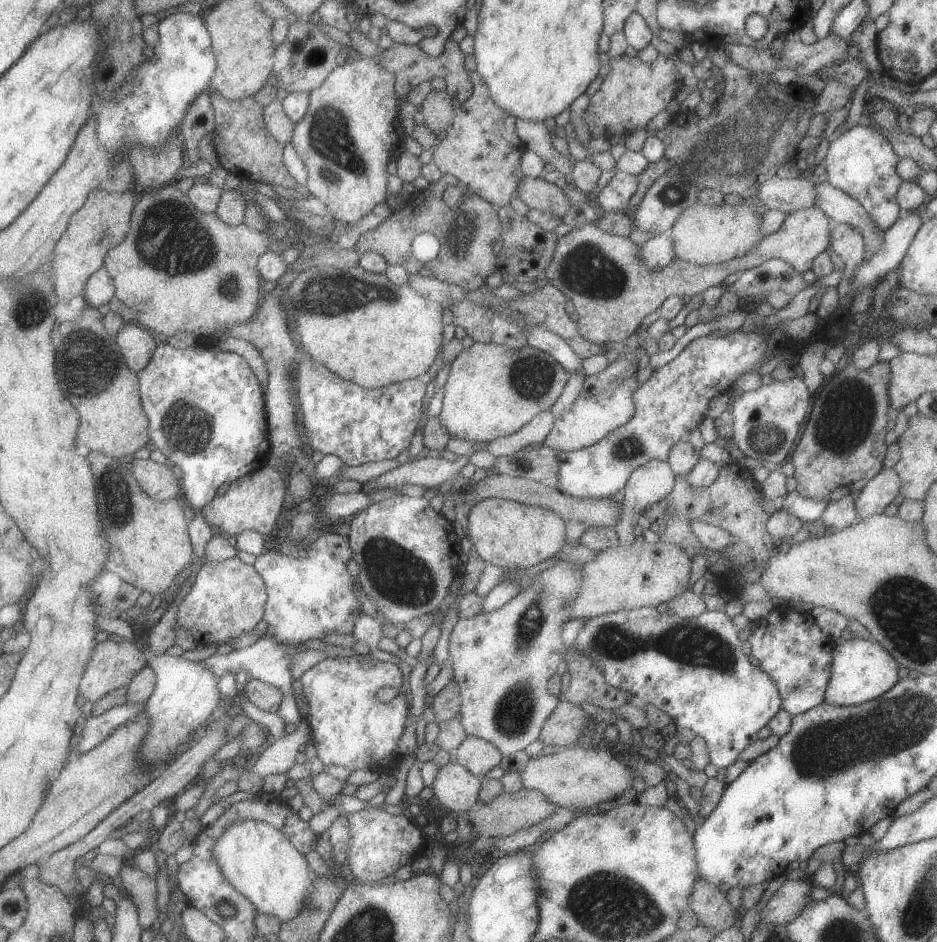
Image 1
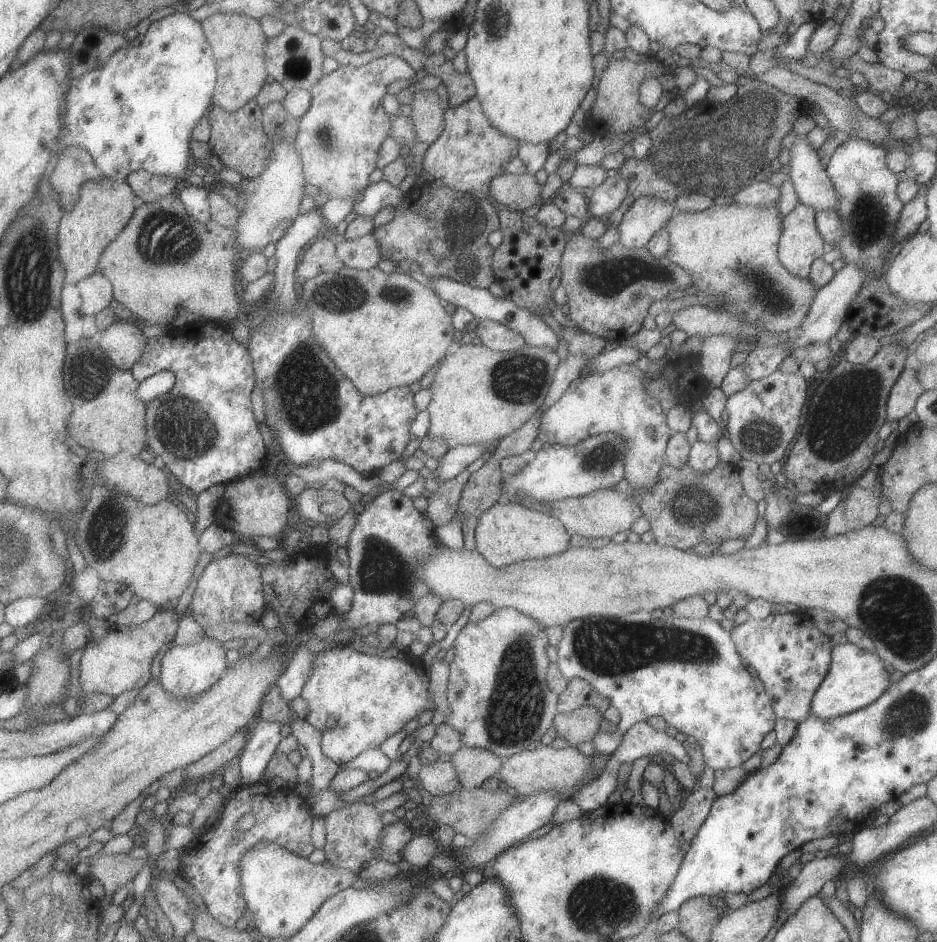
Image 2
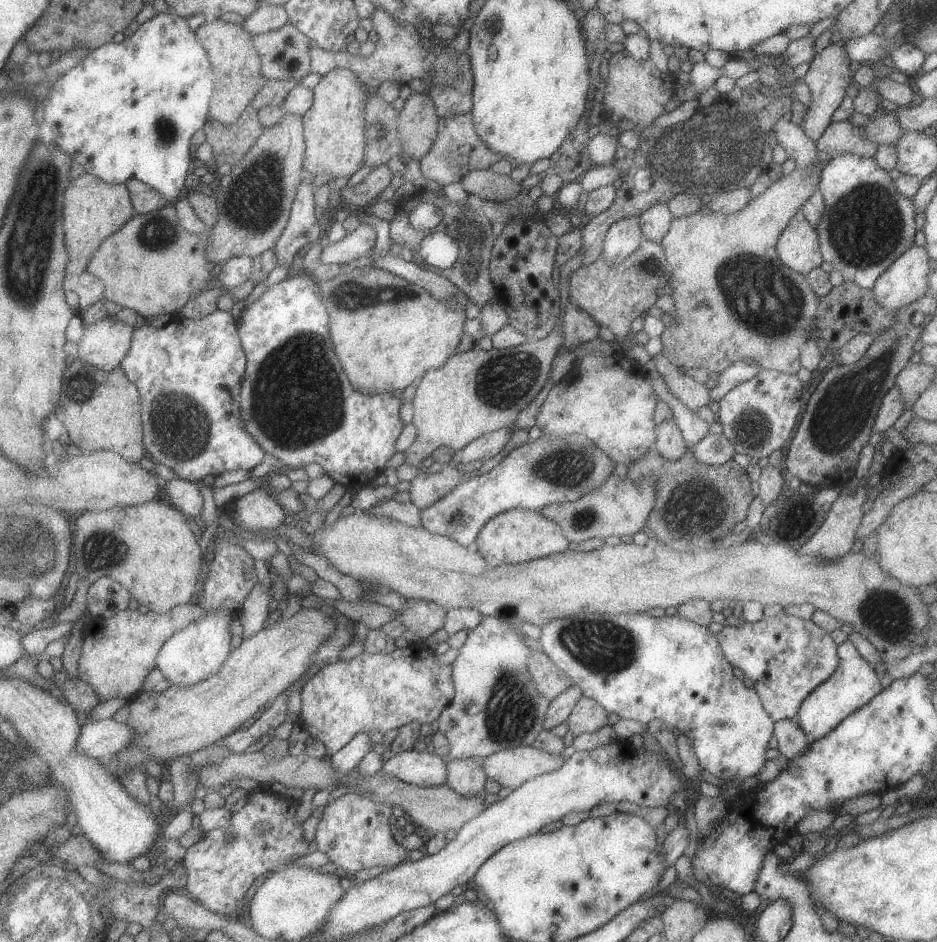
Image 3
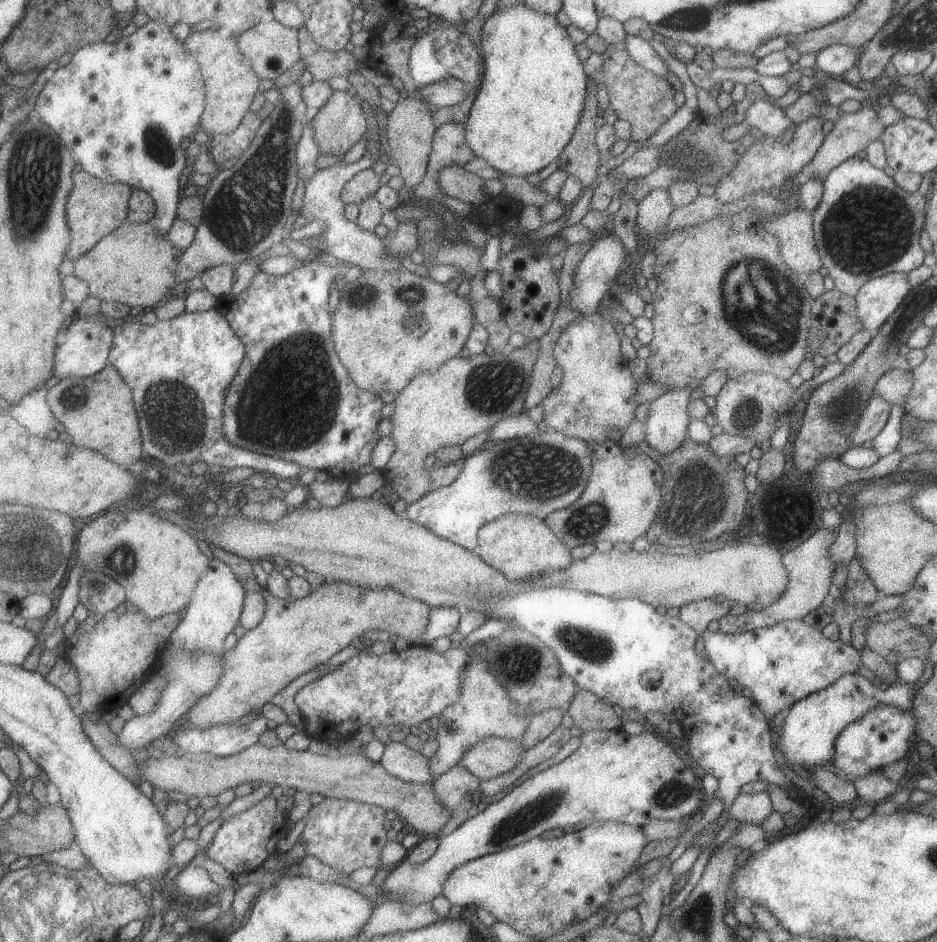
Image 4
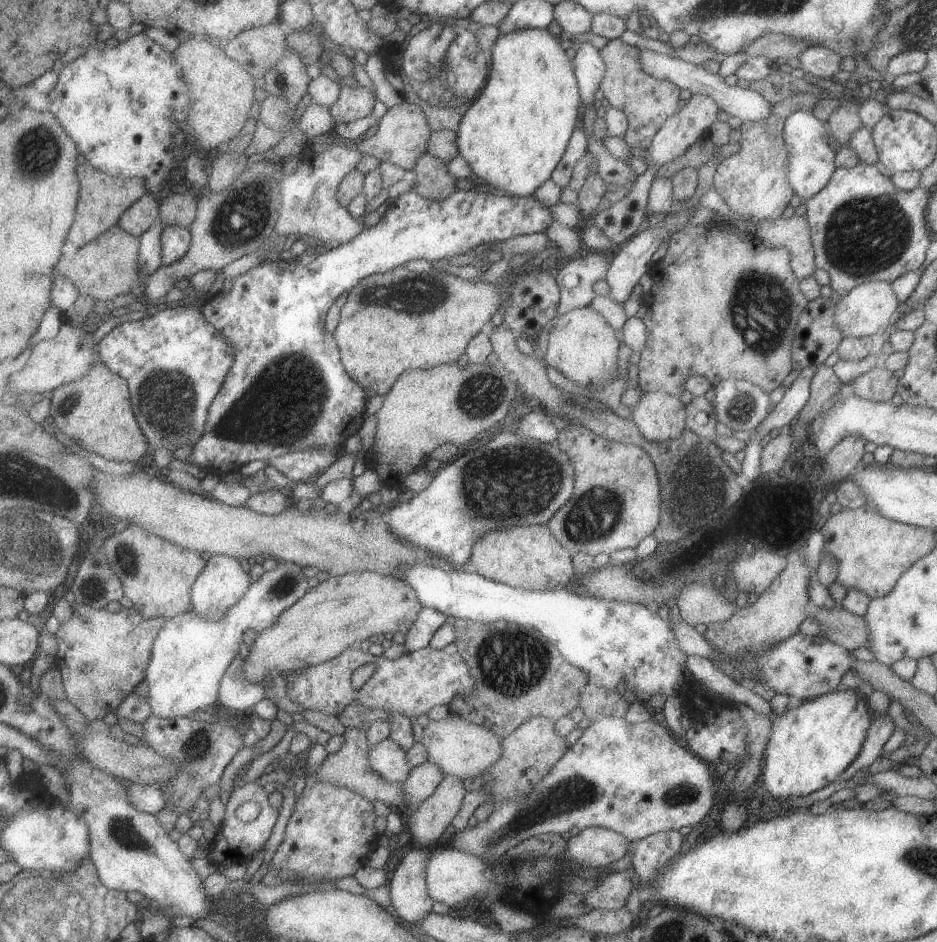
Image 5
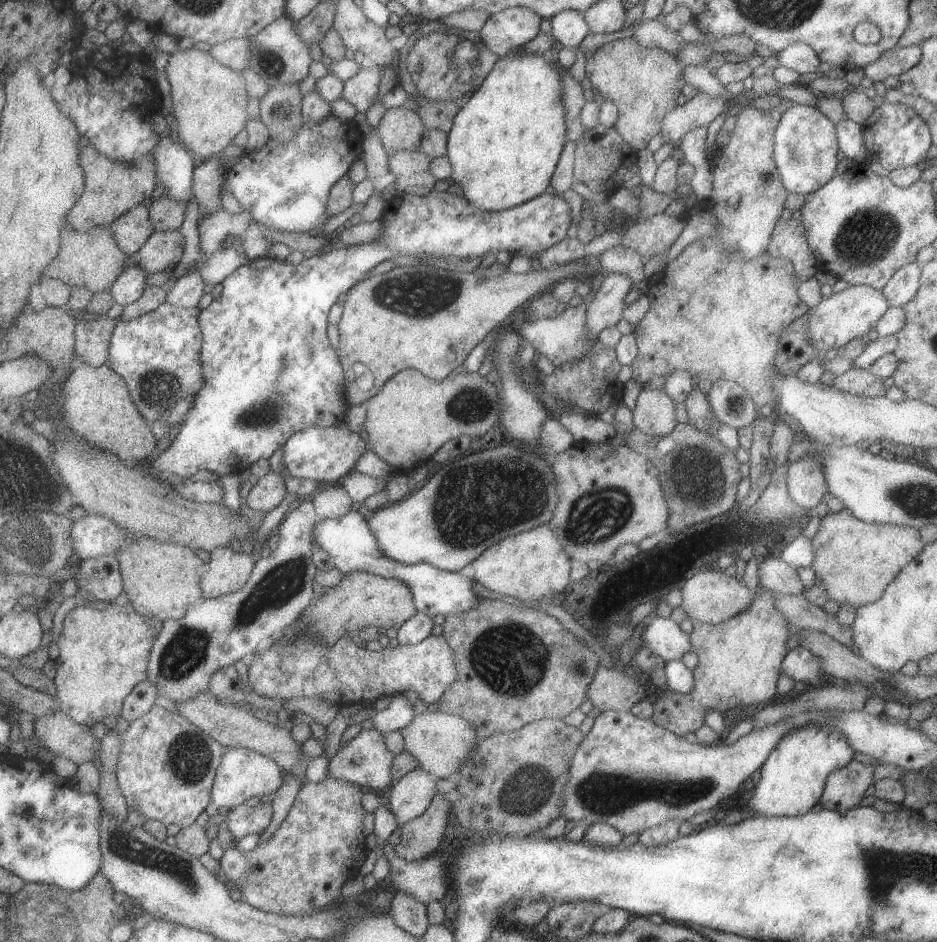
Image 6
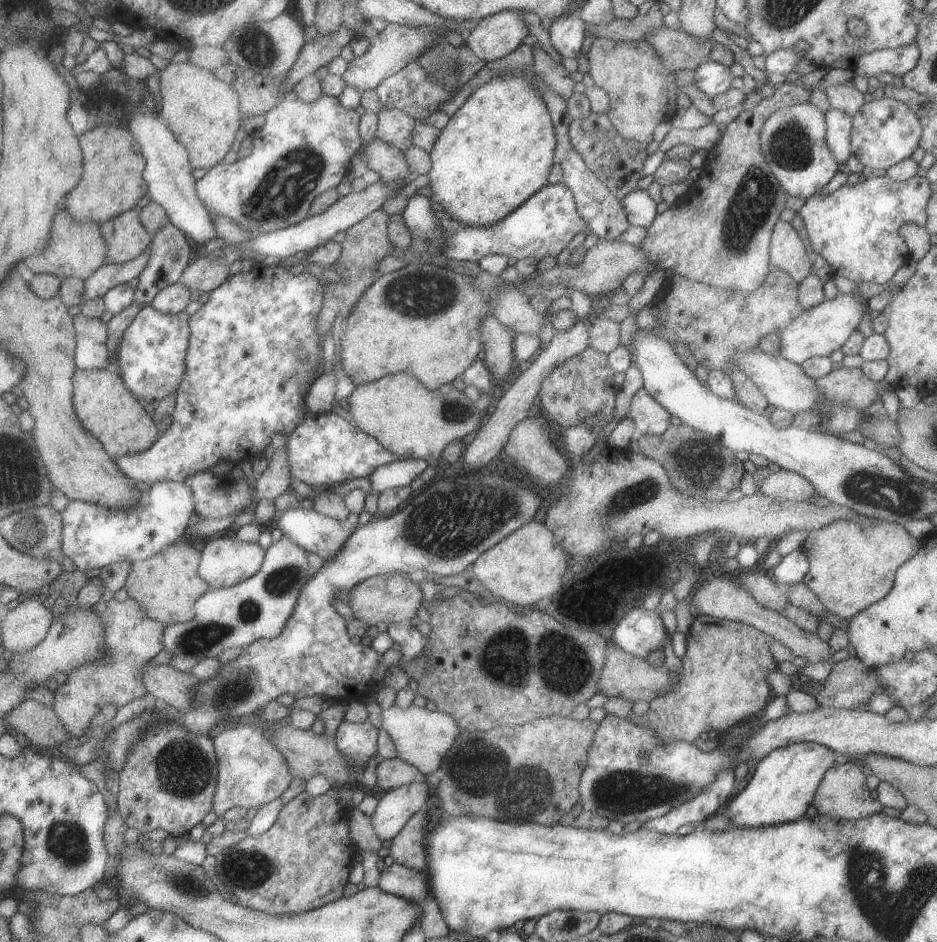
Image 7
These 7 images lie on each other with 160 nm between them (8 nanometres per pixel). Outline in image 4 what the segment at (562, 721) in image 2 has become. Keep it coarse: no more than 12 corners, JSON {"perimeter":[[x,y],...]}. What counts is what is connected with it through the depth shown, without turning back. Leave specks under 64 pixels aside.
{"perimeter":[[585,689],[566,712],[583,733],[619,729],[611,705]]}

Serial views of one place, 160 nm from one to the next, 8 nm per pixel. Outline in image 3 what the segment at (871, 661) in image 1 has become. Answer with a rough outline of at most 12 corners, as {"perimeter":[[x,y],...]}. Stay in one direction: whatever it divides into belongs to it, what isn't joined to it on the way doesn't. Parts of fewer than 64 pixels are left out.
{"perimeter":[[849,640],[835,672],[799,704],[796,725],[823,738],[882,690]]}

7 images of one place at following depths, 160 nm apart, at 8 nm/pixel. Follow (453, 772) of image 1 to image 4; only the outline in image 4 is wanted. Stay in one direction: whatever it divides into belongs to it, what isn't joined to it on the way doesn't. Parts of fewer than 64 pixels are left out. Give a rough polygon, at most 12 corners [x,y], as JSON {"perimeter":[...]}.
{"perimeter":[[405,743],[384,745],[380,765],[408,783],[431,783],[428,760]]}

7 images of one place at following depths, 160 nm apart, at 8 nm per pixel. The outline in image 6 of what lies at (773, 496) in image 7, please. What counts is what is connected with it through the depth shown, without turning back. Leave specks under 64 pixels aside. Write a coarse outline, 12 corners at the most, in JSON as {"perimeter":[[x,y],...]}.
{"perimeter":[[817,458],[787,466],[793,502],[809,510],[828,493]]}

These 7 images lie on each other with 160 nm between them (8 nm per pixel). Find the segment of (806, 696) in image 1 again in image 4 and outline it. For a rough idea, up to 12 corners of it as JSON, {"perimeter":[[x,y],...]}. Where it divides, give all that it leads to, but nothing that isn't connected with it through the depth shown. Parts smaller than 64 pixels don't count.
{"perimeter":[[803,619],[705,630],[704,654],[772,718],[857,671]]}

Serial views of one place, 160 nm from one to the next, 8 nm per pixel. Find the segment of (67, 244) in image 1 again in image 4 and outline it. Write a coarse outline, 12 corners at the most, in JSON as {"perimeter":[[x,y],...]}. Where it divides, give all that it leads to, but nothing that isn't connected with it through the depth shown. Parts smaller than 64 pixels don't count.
{"perimeter":[[73,174],[65,204],[73,262],[126,221],[127,184]]}

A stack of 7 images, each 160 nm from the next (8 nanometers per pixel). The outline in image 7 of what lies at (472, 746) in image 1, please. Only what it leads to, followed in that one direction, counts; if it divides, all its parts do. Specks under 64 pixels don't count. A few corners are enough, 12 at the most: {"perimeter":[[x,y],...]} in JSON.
{"perimeter":[[413,814],[391,840],[384,861],[423,872],[423,832],[434,815]]}

